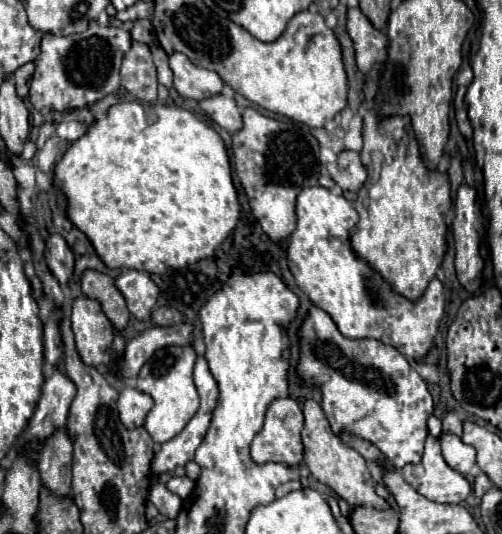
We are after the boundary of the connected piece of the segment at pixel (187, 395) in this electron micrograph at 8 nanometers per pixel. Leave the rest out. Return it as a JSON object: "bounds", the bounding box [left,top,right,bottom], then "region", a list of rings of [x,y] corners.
{"bounds":[137,347,199,443],"region":[[[163,347],[155,351],[153,357],[139,371],[137,389],[151,395],[155,401],[145,419],[145,429],[155,443],[165,443],[173,439],[199,409],[199,395],[193,381],[195,359],[197,355],[193,347]]]}

